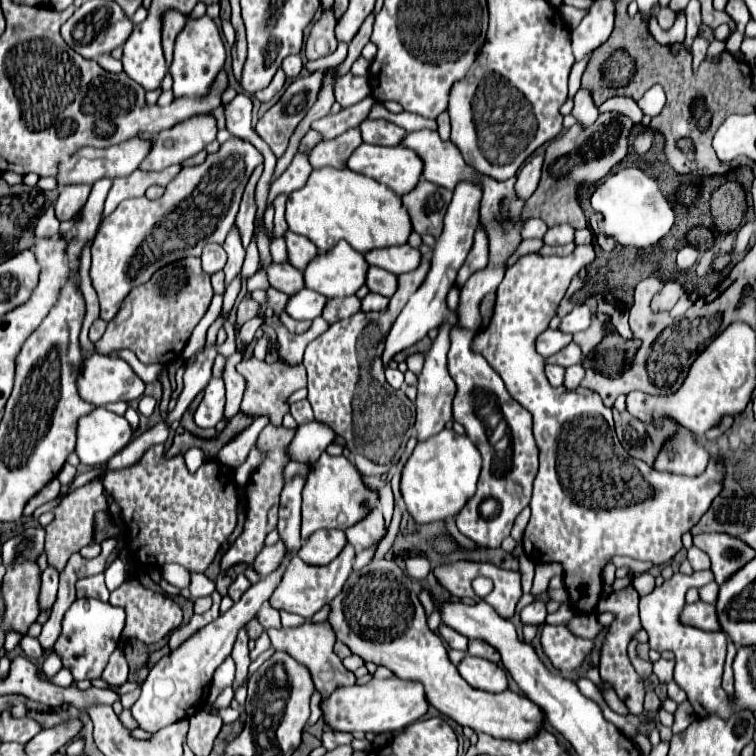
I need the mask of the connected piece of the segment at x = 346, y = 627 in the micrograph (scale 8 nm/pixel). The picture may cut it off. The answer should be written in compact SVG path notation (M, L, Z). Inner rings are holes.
M372 560L362 570L354 570L350 574L350 578L346 580L342 592L330 602L330 614L326 620L332 626L336 640L344 642L352 650L352 654L358 654L364 662L374 662L378 666L386 666L402 680L420 682L424 686L426 700L430 702L430 706L434 706L444 716L458 722L460 726L470 726L474 732L486 732L496 738L512 738L516 742L532 738L542 728L544 714L526 696L514 694L510 690L492 694L486 690L472 688L466 680L462 680L456 666L450 664L442 640L426 626L426 614L418 600L418 590L416 590L414 580L396 562Z

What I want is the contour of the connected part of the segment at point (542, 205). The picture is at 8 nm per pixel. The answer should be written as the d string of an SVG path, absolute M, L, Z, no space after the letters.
M600 114L598 120L586 130L572 126L570 130L556 136L544 150L542 178L536 192L526 200L526 206L530 206L534 214L552 214L552 220L566 222L572 228L586 228L586 218L578 204L576 186L592 184L604 178L610 172L610 168L626 156L632 126L634 124L626 116Z

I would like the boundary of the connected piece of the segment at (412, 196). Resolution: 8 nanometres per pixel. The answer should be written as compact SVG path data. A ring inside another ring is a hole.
M424 178L402 196L402 204L410 214L412 230L418 234L432 234L434 238L442 232L442 218L446 214L446 206L450 204L452 192L426 182Z

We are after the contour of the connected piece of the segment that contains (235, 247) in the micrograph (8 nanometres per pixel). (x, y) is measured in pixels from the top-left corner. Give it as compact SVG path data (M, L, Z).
M234 226L224 242L224 250L228 254L228 262L224 266L224 274L226 274L226 284L232 282L232 278L238 276L238 270L242 268L242 262L244 262L244 246L242 246L242 238L240 238L240 232L238 228Z

